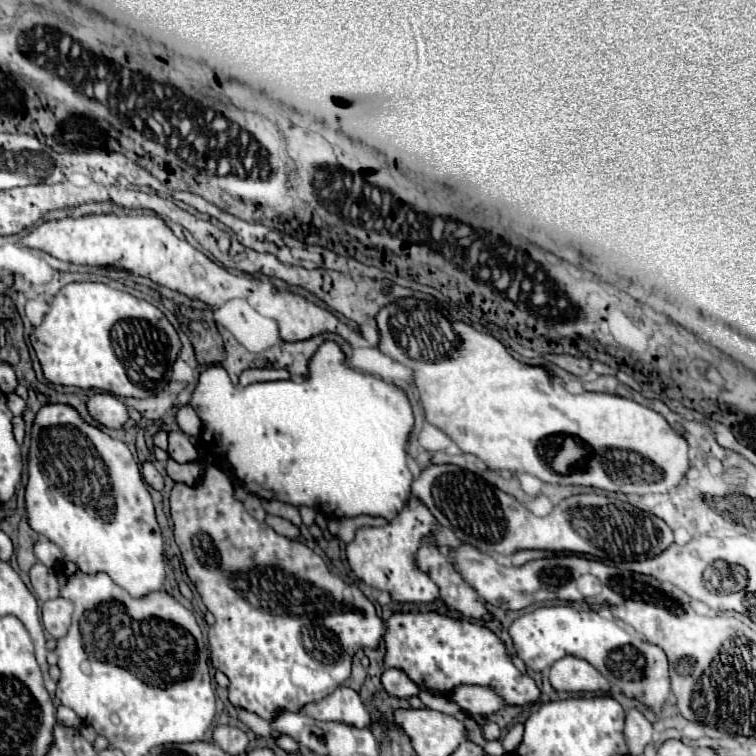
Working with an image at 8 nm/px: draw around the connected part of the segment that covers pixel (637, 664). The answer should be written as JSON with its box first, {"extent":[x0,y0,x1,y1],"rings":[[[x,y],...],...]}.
{"extent":[510,606,672,712],"rings":[[[542,606],[528,612],[510,626],[510,636],[518,650],[518,656],[534,672],[550,668],[566,654],[582,656],[594,664],[608,682],[616,684],[624,696],[642,702],[652,712],[660,712],[672,696],[668,660],[660,646],[630,636],[612,620],[604,620],[594,610],[576,610],[572,606]]]}

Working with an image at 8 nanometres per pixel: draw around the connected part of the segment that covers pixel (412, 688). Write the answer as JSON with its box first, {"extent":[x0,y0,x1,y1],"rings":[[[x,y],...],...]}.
{"extent":[382,668,420,698],"rings":[[[396,668],[384,670],[382,686],[390,696],[398,696],[398,698],[410,698],[420,692],[420,688],[402,670],[396,670]]]}

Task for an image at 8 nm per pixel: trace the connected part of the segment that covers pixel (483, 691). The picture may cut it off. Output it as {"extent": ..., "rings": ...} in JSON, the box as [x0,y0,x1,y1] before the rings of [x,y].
{"extent":[450,684,506,716],"rings":[[[466,684],[458,686],[450,700],[456,702],[460,708],[464,708],[472,714],[480,714],[480,716],[492,716],[506,706],[504,698],[500,694],[496,694],[492,688],[466,686]]]}

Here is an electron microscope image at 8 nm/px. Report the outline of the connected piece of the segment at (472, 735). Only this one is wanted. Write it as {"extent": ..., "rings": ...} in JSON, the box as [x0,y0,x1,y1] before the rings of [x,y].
{"extent":[464,714,486,746],"rings":[[[464,714],[464,726],[466,726],[466,734],[468,734],[468,740],[478,744],[478,746],[484,746],[486,740],[484,740],[484,732],[482,732],[482,726],[472,718],[472,714]]]}

